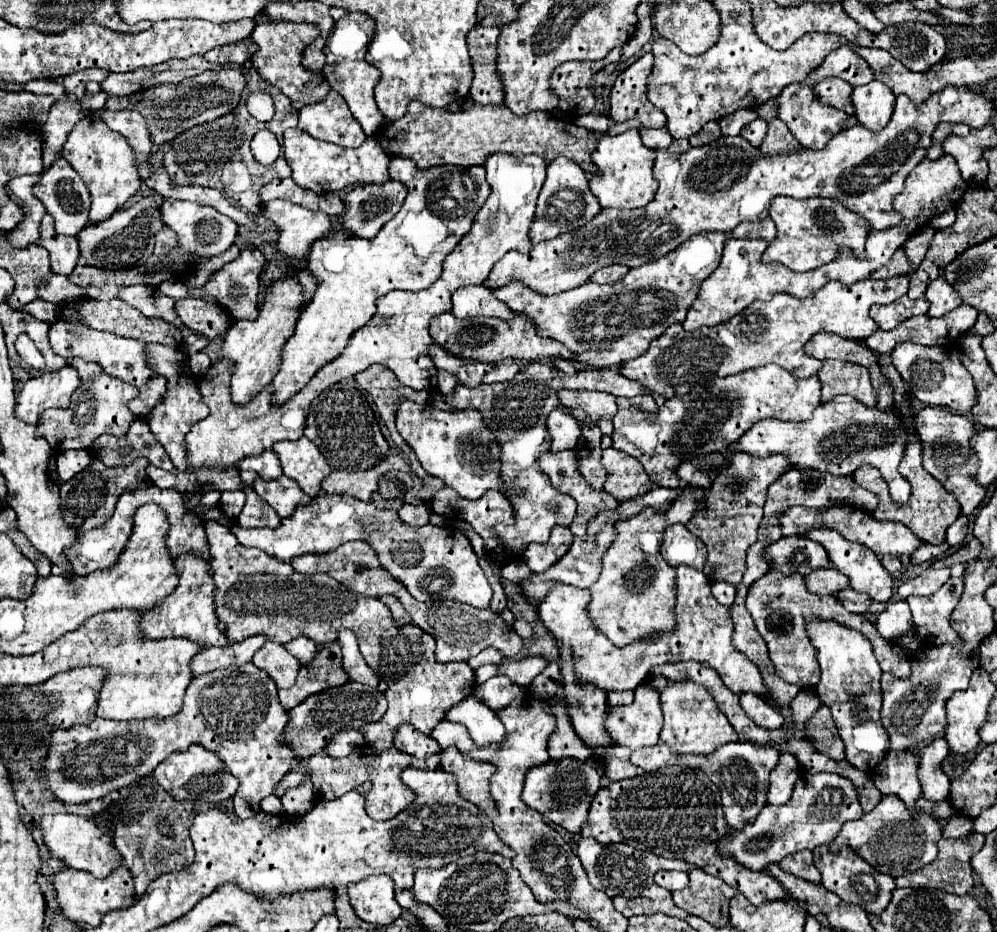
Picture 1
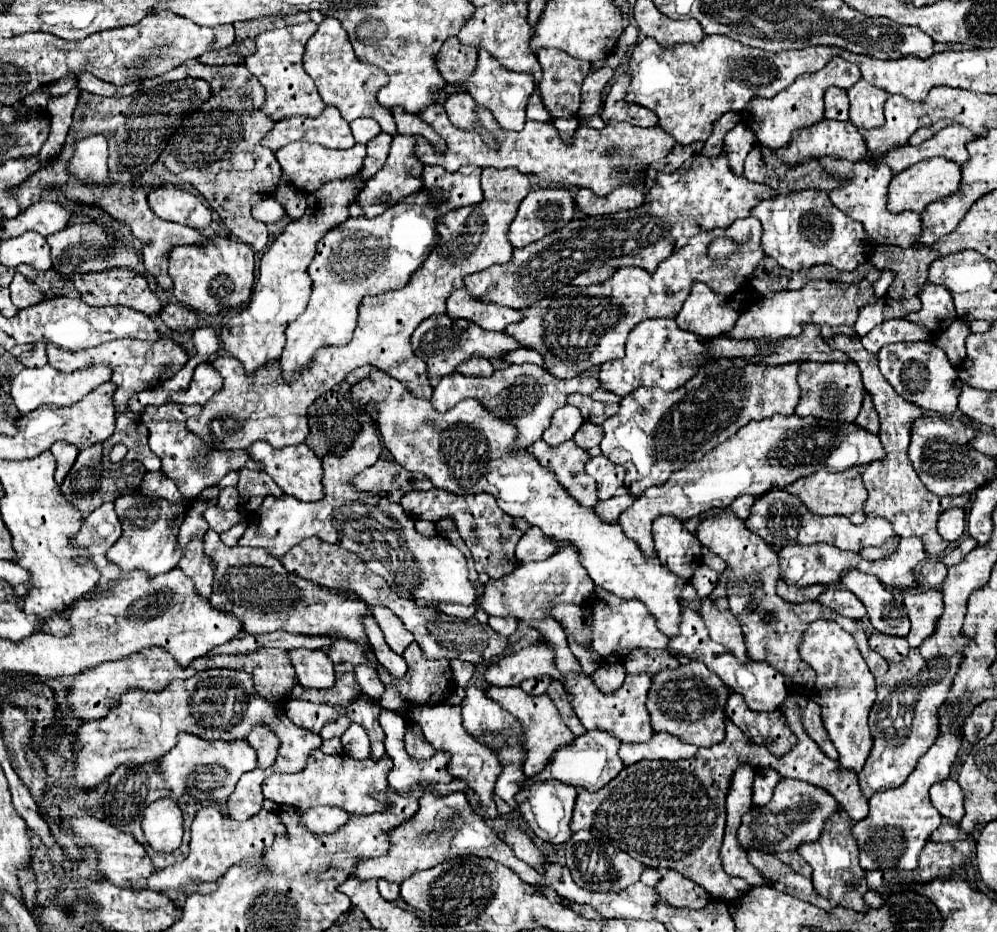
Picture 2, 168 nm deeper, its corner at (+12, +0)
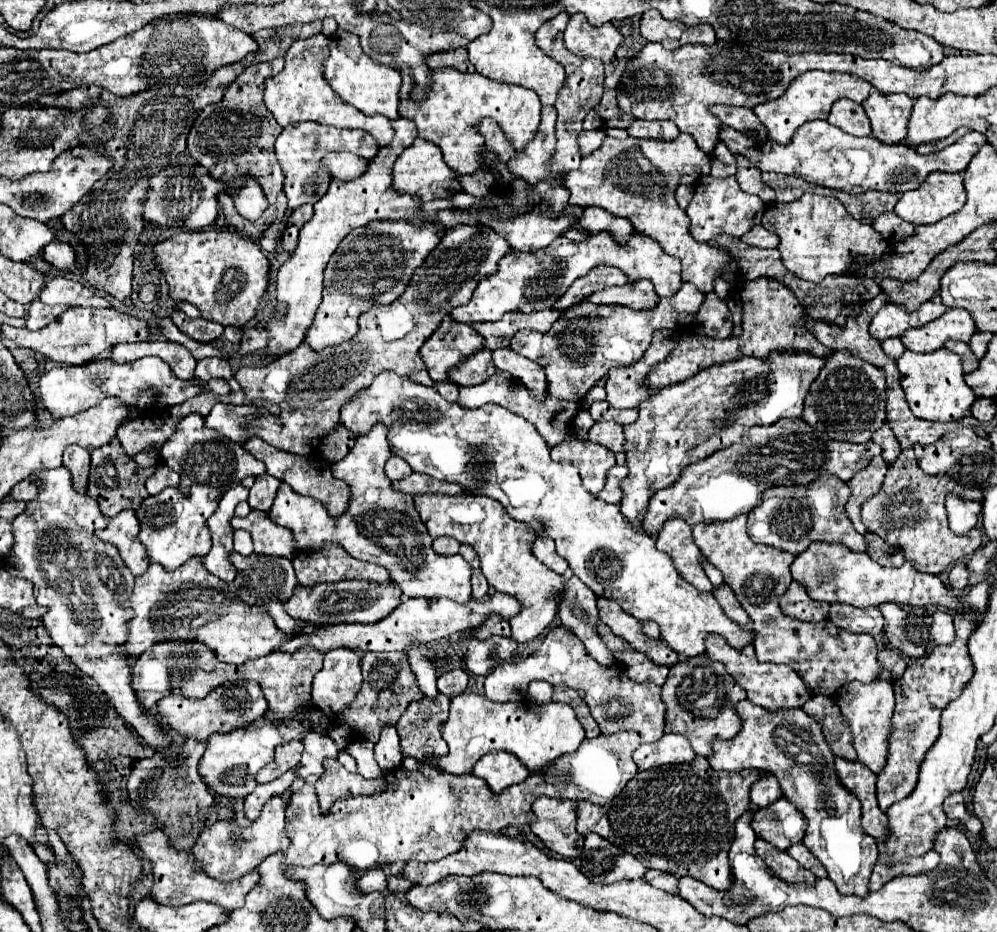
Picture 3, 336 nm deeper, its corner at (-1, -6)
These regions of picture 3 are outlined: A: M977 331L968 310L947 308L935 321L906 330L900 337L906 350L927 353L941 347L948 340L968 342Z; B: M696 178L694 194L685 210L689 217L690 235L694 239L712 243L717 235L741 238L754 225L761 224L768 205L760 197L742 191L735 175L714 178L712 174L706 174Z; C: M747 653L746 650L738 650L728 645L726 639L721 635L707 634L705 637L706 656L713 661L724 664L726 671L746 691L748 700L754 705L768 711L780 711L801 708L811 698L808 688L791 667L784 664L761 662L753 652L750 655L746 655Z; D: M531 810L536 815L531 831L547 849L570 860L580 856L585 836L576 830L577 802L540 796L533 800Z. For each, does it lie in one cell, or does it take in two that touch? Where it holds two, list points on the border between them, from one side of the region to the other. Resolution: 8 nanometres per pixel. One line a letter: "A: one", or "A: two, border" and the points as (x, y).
A: one
B: one
C: one
D: one

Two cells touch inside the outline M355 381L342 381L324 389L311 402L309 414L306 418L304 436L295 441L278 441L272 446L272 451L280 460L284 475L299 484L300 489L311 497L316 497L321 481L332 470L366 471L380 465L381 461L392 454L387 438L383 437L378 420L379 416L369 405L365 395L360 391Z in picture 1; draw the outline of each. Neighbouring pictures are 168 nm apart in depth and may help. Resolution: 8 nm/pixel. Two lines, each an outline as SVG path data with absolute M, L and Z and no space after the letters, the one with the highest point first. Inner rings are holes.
M353 380L338 382L324 389L311 402L304 436L317 445L331 470L366 471L392 454L381 432L379 416L360 389Z
M302 436L295 441L278 441L272 446L272 451L280 460L284 475L299 484L300 489L303 489L309 496L316 497L321 481L332 471L317 445L308 437Z

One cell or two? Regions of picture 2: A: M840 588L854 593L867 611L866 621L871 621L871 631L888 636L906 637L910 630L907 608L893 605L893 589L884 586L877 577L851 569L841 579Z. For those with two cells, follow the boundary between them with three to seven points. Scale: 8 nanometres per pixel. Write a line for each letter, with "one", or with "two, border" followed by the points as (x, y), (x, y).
A: one

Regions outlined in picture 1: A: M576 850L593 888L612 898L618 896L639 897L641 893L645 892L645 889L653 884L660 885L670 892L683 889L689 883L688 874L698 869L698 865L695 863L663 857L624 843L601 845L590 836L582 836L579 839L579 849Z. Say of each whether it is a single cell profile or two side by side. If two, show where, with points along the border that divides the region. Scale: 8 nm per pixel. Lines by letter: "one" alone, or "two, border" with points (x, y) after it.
A: two, border (687, 874), (683, 870), (662, 869), (653, 876), (654, 883)

